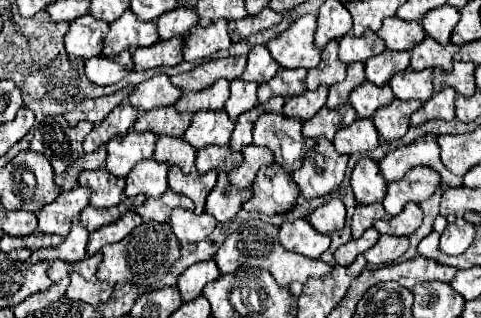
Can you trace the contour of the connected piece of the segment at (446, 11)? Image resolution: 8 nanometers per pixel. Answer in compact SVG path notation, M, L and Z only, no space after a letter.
M449 4L433 8L431 12L427 12L421 18L421 24L423 24L425 32L431 38L435 38L437 42L443 42L443 44L449 44L451 30L455 28L457 22L459 22L459 12L457 12L457 8L453 8Z

